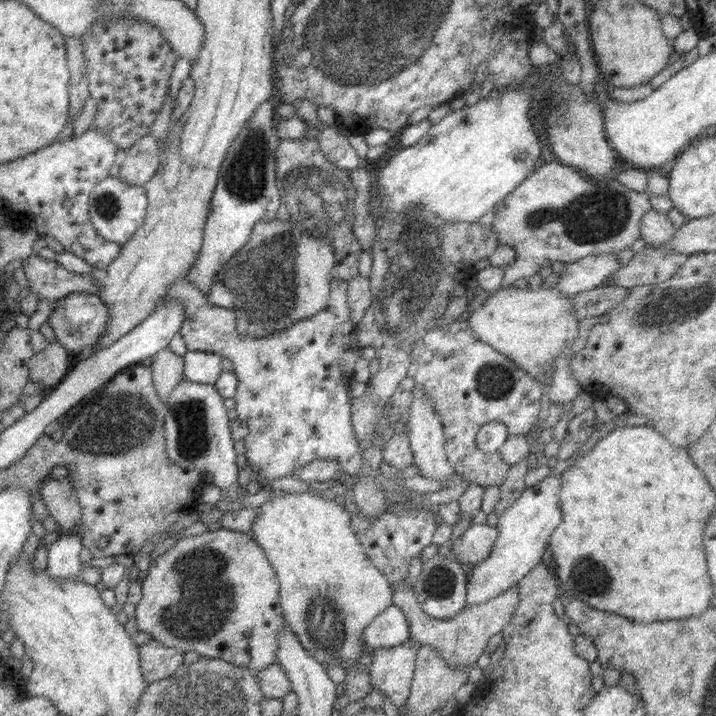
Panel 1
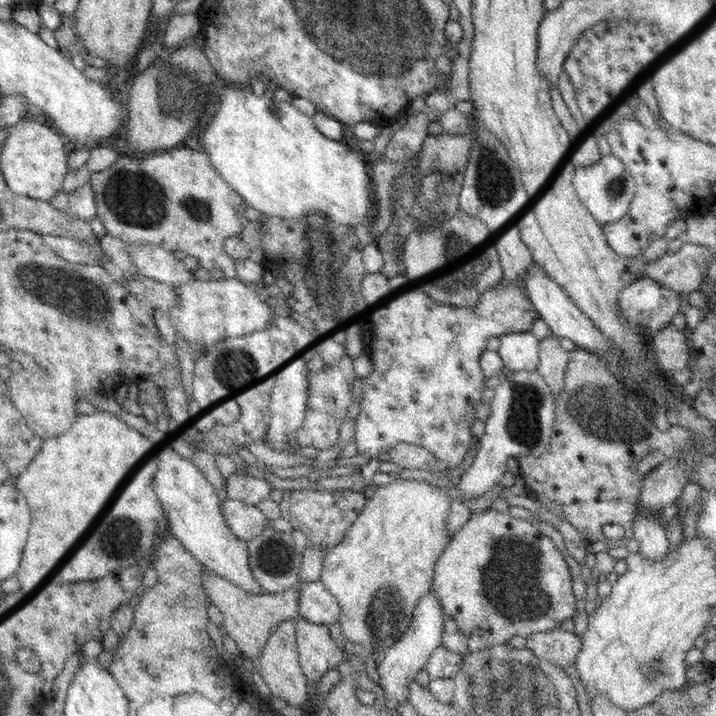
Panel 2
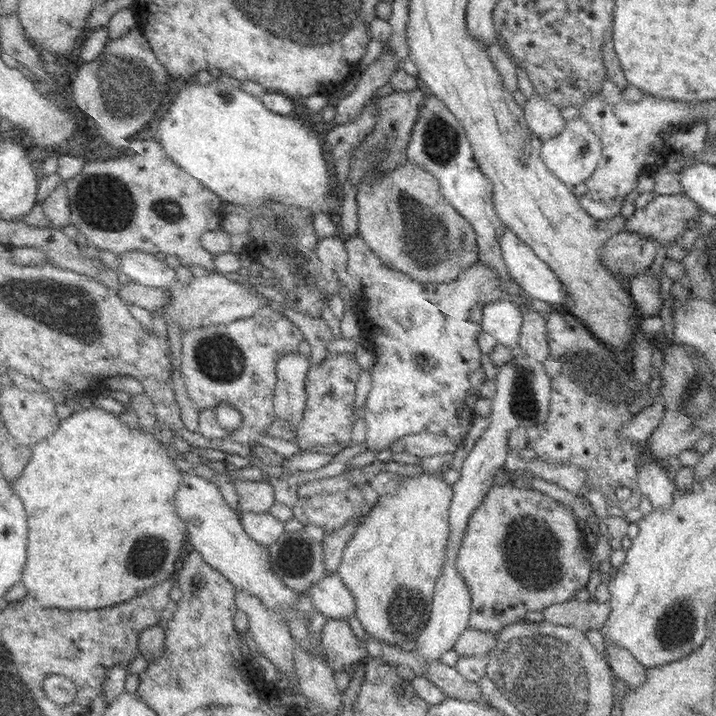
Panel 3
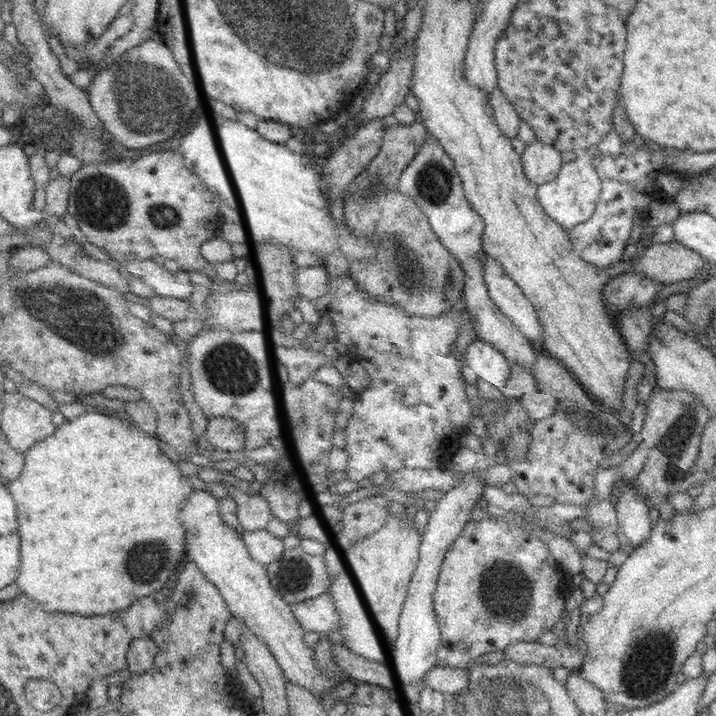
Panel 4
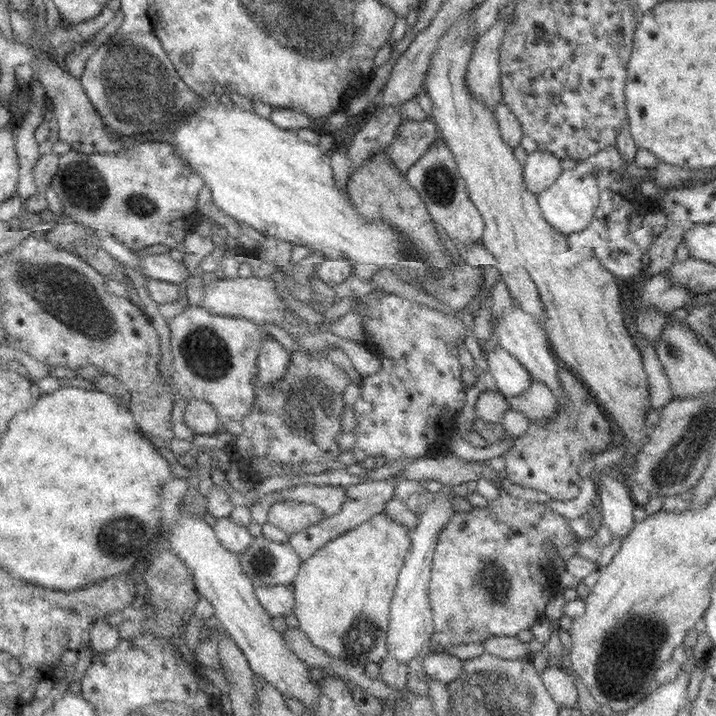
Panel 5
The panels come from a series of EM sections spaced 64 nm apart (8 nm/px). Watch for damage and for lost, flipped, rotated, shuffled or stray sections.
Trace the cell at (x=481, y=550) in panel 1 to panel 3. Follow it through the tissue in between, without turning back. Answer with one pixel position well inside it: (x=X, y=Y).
(x=266, y=528)

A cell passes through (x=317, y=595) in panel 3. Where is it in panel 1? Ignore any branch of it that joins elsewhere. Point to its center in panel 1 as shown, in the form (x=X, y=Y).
(x=387, y=628)

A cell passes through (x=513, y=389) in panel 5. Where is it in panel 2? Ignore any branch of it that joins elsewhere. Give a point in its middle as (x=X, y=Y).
(x=520, y=352)

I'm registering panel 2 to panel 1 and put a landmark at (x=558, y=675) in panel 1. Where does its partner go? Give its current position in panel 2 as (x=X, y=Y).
(x=149, y=644)

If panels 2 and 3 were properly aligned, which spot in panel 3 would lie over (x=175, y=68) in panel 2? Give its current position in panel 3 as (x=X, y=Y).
(x=118, y=62)

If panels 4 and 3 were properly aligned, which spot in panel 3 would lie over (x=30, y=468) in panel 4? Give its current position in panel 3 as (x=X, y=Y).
(x=35, y=464)

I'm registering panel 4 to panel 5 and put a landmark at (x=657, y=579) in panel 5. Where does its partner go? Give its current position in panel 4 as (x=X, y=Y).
(x=675, y=575)

